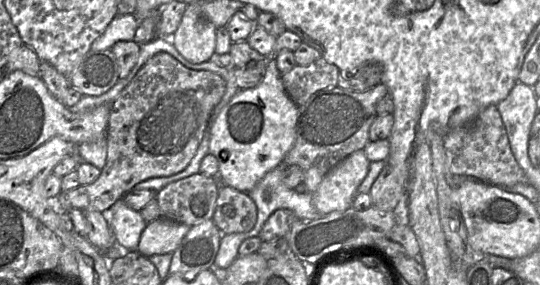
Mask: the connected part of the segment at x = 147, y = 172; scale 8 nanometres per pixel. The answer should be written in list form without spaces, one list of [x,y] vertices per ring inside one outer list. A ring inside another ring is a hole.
[[[165,52],[149,58],[111,105],[106,164],[99,177],[90,184],[61,191],[58,200],[62,209],[103,212],[136,184],[183,171],[215,120],[213,110],[225,90],[225,80],[217,73],[188,69]]]

